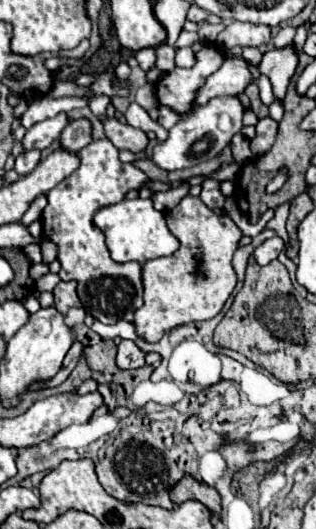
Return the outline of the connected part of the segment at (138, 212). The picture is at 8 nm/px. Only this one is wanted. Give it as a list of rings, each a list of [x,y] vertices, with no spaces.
[[[135,197],[135,199],[123,199],[115,205],[101,207],[93,215],[93,225],[105,235],[105,243],[107,243],[113,259],[117,259],[119,263],[137,261],[143,265],[149,259],[173,255],[179,249],[179,241],[167,229],[163,213],[153,207],[151,199]]]

